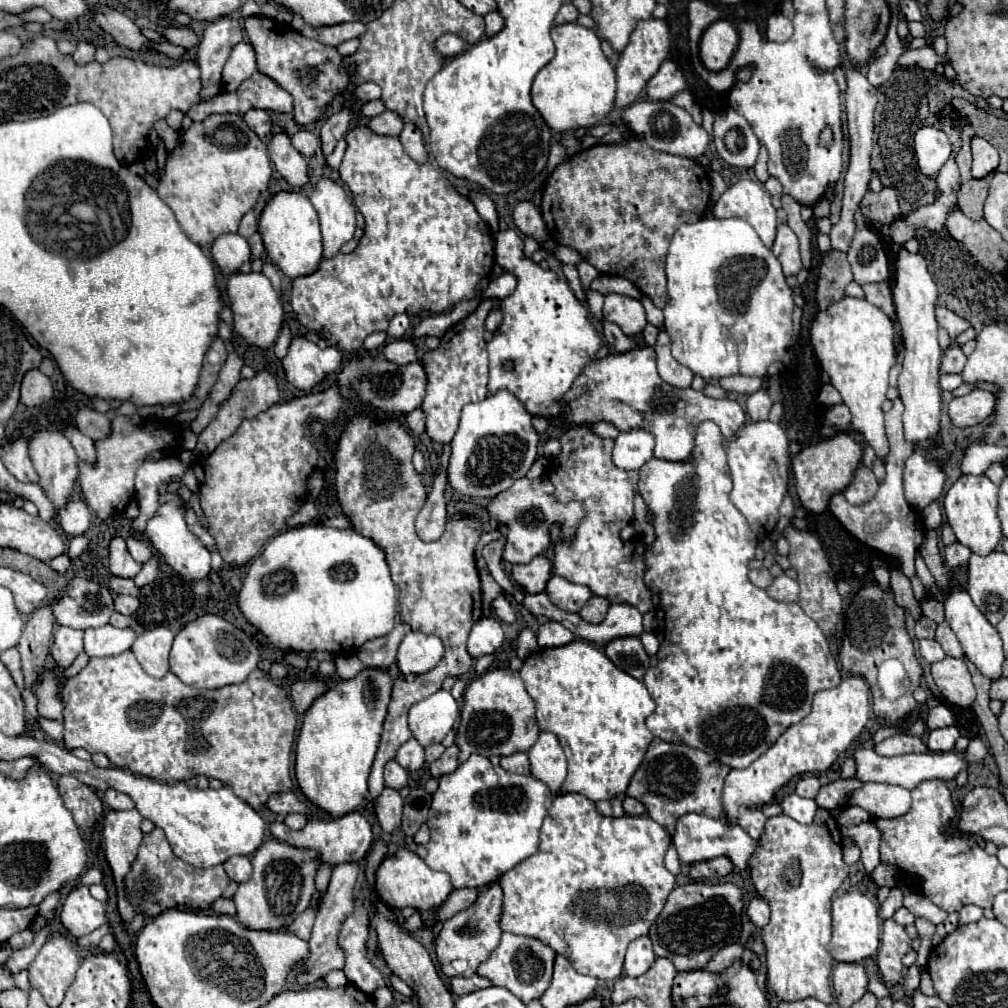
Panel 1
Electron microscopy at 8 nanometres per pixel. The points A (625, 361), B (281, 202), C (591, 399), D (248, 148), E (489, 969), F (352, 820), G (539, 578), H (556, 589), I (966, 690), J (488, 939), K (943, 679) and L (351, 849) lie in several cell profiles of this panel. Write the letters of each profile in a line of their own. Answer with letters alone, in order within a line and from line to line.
A C
B
D
E
F L
G
H
I K
J

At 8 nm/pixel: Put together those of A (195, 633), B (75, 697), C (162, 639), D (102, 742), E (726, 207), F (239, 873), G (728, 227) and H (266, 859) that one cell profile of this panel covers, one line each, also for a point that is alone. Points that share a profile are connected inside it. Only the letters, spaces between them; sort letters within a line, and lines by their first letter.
A
B D
C
E
F
G
H

